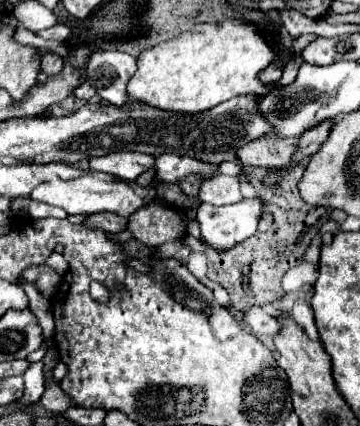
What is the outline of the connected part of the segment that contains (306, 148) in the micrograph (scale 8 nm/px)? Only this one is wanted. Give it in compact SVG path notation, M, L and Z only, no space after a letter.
M323 121L321 125L317 125L317 129L309 129L309 133L303 133L299 141L299 151L293 157L291 165L299 163L305 155L313 155L323 145L323 141L327 141L331 127L333 127L333 121Z

